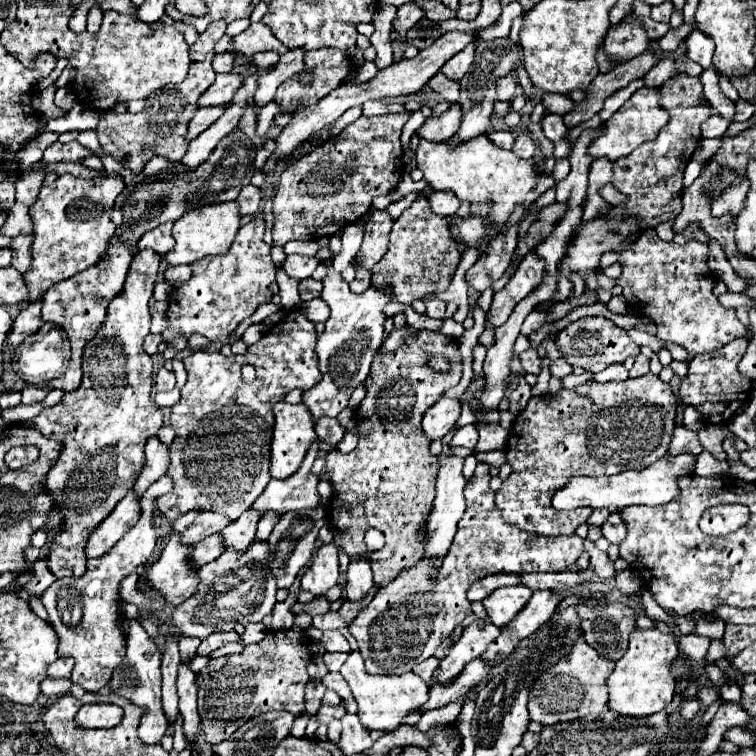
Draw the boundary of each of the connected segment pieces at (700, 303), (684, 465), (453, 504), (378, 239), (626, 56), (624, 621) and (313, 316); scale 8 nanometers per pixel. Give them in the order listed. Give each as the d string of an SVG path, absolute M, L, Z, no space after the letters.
M655 229L643 231L639 235L637 243L633 243L619 257L619 263L623 265L623 273L617 277L617 285L623 289L623 297L631 305L633 313L653 319L653 323L657 325L657 337L665 343L681 345L685 351L689 351L691 357L697 353L715 351L715 349L727 345L729 341L733 341L737 337L747 337L747 327L743 327L739 323L735 309L721 307L721 303L713 295L713 287L715 287L717 279L709 271L707 257L709 257L709 245L707 243L701 243L695 239L687 241L685 245L667 243L667 241L661 241L657 237Z
M689 453L681 455L665 455L663 459L655 461L653 465L641 469L641 471L623 471L615 477L575 477L571 479L565 487L561 487L553 495L553 507L557 511L565 509L575 509L575 507L605 507L611 513L623 511L625 507L631 505L651 505L651 507L661 507L675 499L679 487L677 479L681 475L691 475L695 471L695 461L697 457Z
M439 455L439 463L441 463L441 469L439 469L439 475L437 475L437 497L435 497L433 511L431 511L429 523L427 523L429 537L427 537L427 543L425 543L425 555L445 555L447 553L447 549L451 547L453 535L457 531L457 523L459 523L461 515L465 513L463 489L465 489L467 481L461 473L463 459L455 457L455 455L451 455L451 457Z
M373 209L367 235L363 237L363 245L357 253L357 263L361 263L365 269L371 269L387 251L389 243L389 231L393 229L393 219L387 213L387 209Z
M631 15L623 23L609 29L603 39L603 47L609 59L613 59L615 65L621 65L643 53L649 47L649 39L641 23Z
M579 603L577 609L587 643L613 661L621 659L627 649L629 633L637 627L637 611L621 603L605 605L601 609Z
M313 299L309 303L303 303L303 307L307 309L307 317L313 323L325 323L329 317L329 307L321 299Z

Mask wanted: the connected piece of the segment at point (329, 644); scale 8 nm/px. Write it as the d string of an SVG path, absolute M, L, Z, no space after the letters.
M339 629L325 631L323 637L321 637L321 643L323 643L325 651L329 651L329 653L333 653L333 651L351 651L349 641L345 639L345 635Z

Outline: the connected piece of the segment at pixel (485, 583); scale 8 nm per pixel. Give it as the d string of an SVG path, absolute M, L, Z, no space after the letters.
M489 575L485 579L479 579L477 583L473 583L467 591L467 597L471 601L483 601L485 597L489 597L497 587L505 587L505 585L519 585L521 583L521 575Z

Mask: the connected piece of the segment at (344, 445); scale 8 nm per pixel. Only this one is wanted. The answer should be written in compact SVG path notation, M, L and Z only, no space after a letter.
M347 431L345 437L343 437L343 441L337 443L337 449L341 449L343 453L353 451L355 447L357 447L357 433L353 433L353 431Z

